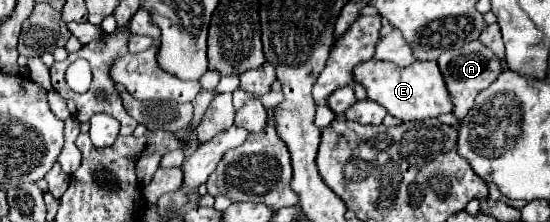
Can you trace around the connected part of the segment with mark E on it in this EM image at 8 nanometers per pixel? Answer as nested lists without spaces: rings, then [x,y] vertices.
[[[367,61],[357,65],[355,81],[359,81],[367,89],[367,97],[383,105],[391,115],[401,121],[419,121],[429,117],[439,117],[443,113],[451,113],[453,101],[449,101],[449,91],[445,89],[445,79],[441,77],[437,61],[415,61],[409,67],[393,65],[391,61]]]

